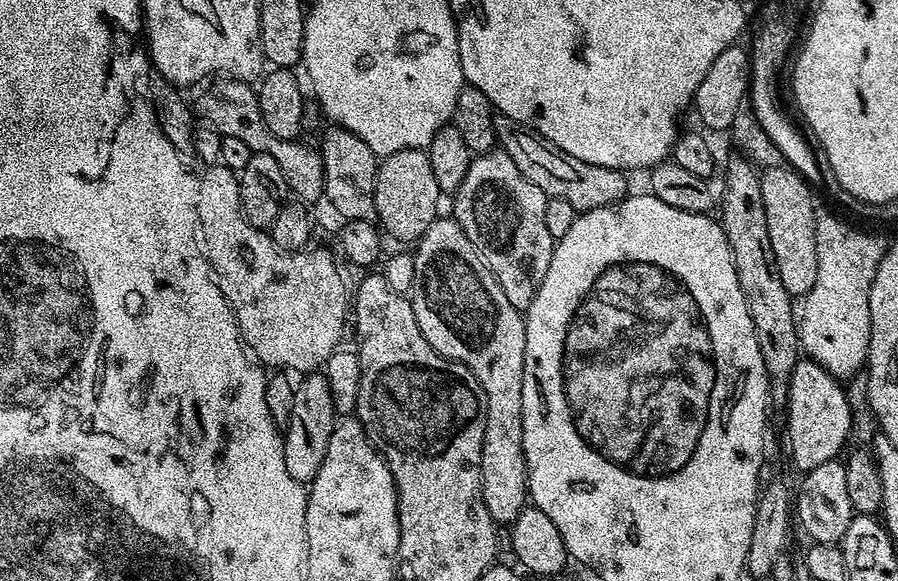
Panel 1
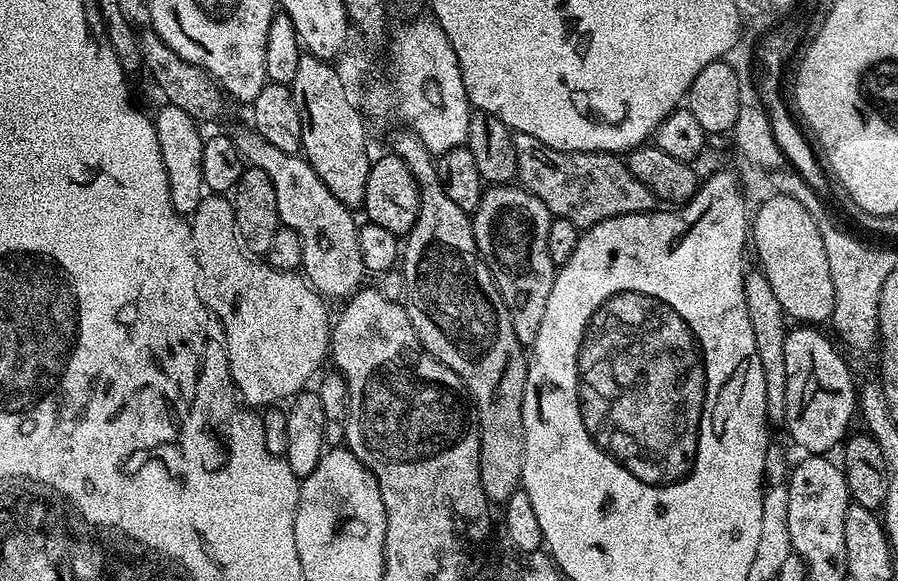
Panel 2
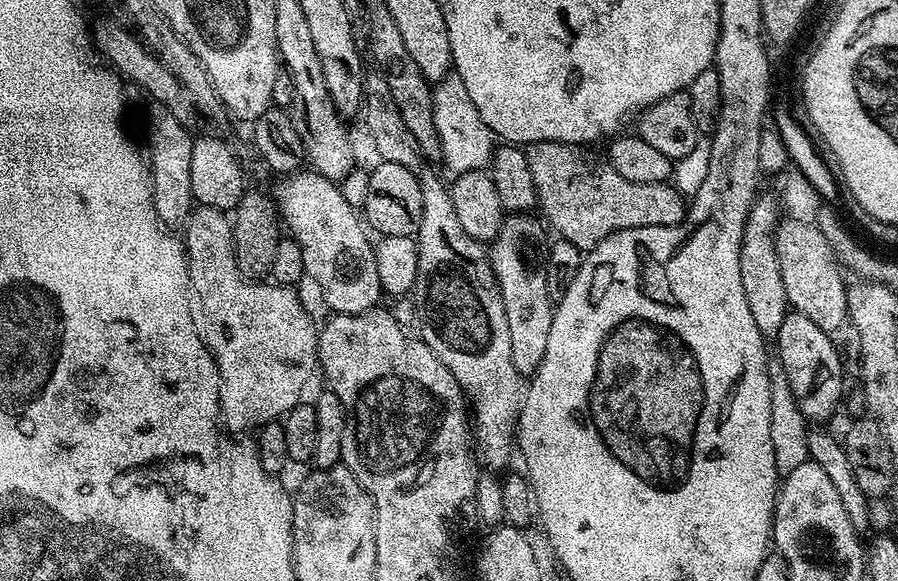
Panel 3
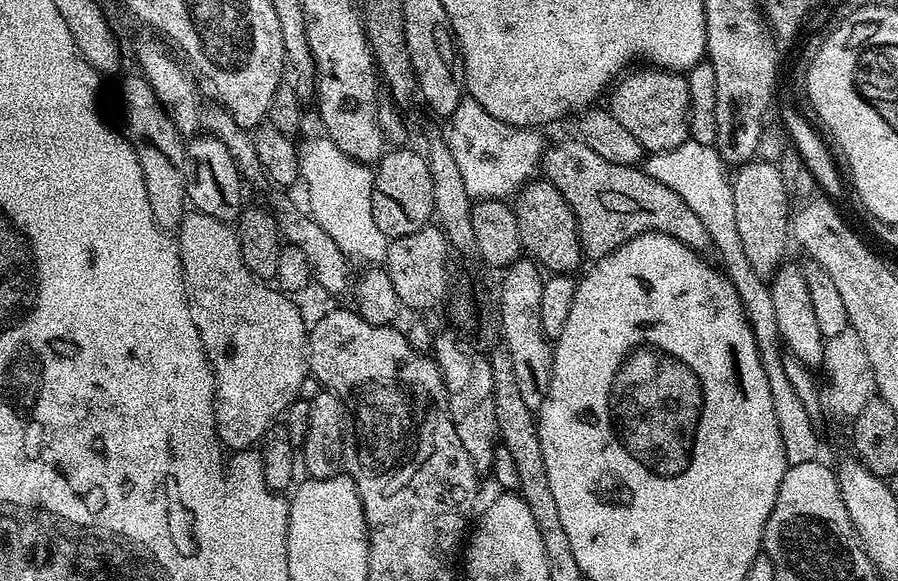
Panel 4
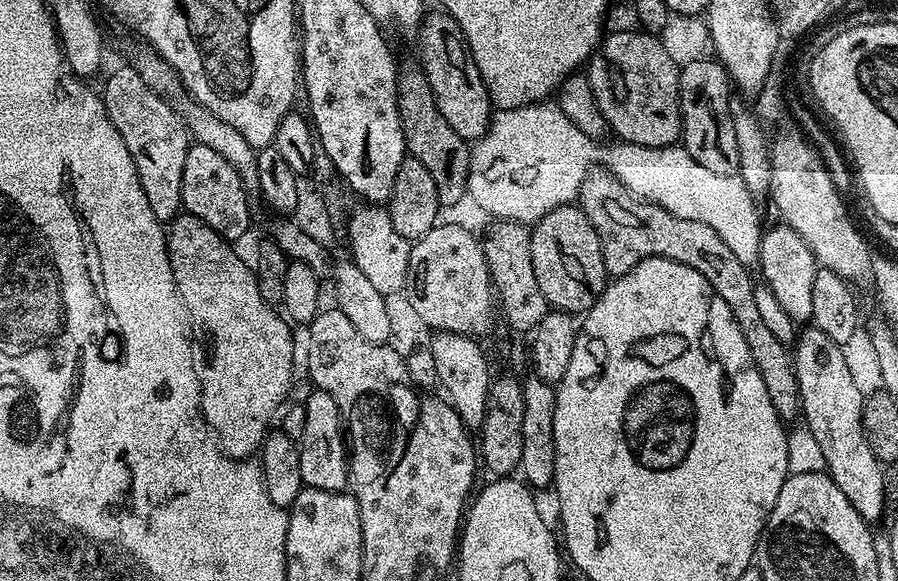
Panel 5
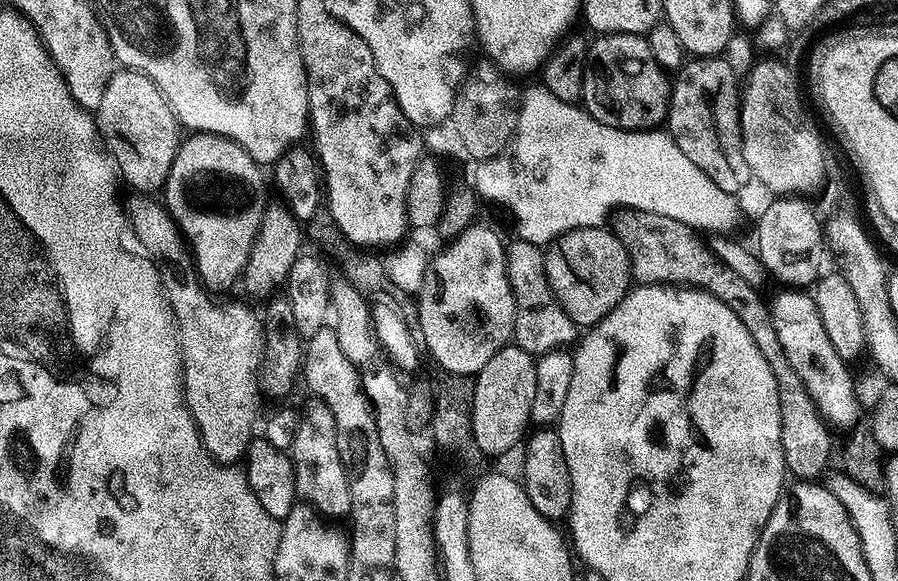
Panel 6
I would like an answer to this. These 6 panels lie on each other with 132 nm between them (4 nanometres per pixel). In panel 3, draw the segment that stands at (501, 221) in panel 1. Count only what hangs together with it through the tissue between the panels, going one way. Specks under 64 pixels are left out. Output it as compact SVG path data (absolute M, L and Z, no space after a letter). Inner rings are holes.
M532 214L505 215L500 229L490 242L492 272L496 276L496 284L500 288L500 297L506 310L506 326L510 326L510 358L514 358L514 370L518 370L525 378L535 376L546 354L546 341L550 338L550 322L554 311L554 300L548 295L546 286L546 228L537 220Z

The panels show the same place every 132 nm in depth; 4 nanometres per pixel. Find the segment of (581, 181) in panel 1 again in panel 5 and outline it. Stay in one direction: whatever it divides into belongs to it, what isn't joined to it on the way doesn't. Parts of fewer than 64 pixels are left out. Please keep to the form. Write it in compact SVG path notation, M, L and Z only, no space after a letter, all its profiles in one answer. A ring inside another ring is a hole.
M607 170L589 172L580 187L578 206L586 218L590 218L590 226L594 226L602 242L604 265L609 277L624 276L638 266L638 262L655 256L670 258L698 270L698 274L710 282L718 298L730 306L742 330L742 338L746 338L746 346L750 346L750 358L762 374L762 382L766 382L766 394L770 394L770 402L774 402L774 410L780 415L781 421L789 422L801 415L800 391L789 347L778 342L778 338L774 338L773 332L764 325L758 305L754 302L756 284L748 277L751 276L749 269L738 262L734 250L730 250L730 246L718 238L715 230L710 230L706 222L678 218L678 214L670 214L670 210L640 199Z

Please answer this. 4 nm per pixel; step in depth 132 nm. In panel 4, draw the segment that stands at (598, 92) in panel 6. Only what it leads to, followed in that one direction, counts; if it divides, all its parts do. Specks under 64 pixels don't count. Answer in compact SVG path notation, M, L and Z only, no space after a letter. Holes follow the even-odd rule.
M644 66L641 72L631 72L621 75L615 81L614 87L607 97L609 100L606 100L608 111L614 118L618 118L618 122L622 122L622 126L626 126L626 130L630 130L630 134L634 134L634 138L638 138L638 142L644 148L645 153L669 152L682 146L690 138L688 134L687 79L679 72L670 72L651 66Z

